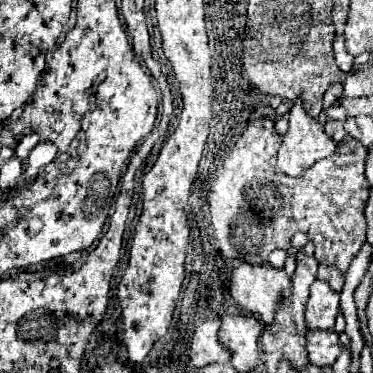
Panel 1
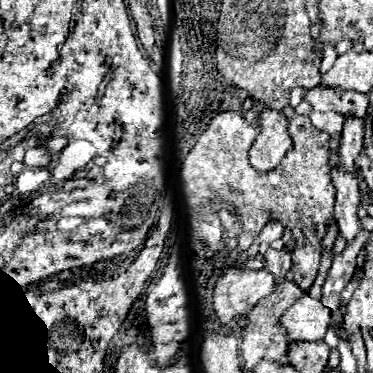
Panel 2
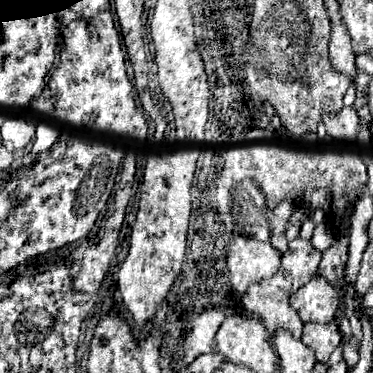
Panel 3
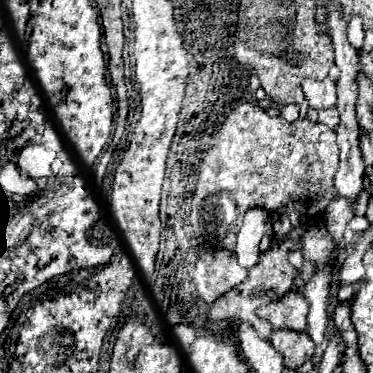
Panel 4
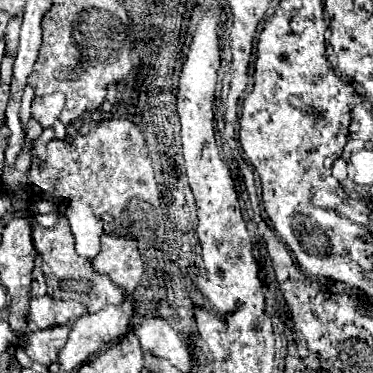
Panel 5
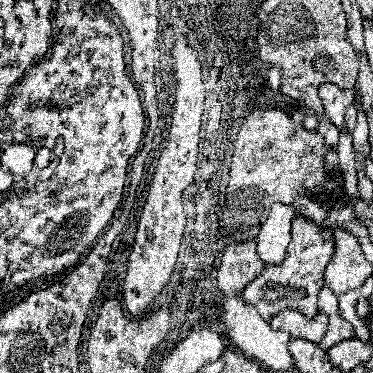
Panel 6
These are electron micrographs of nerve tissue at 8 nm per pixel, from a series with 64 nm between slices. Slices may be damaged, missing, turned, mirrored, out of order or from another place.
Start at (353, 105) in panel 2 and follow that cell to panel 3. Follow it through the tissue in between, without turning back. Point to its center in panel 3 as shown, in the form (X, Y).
(345, 128)

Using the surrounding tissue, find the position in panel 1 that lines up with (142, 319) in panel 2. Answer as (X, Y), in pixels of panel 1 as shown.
(116, 315)

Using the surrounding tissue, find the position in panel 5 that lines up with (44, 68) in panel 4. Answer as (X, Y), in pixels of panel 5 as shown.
(312, 78)

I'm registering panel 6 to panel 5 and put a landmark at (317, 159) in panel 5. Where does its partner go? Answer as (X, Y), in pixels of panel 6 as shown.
(67, 150)

